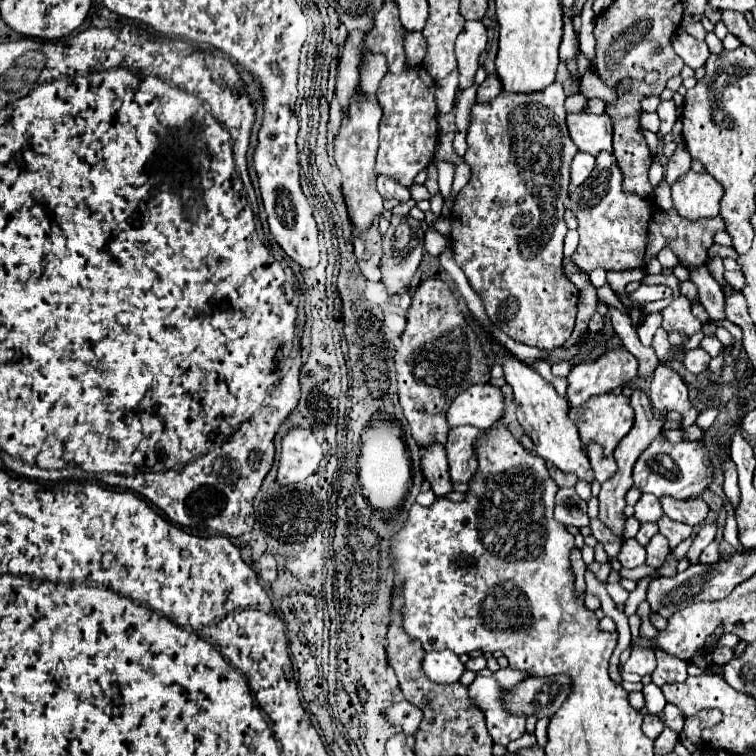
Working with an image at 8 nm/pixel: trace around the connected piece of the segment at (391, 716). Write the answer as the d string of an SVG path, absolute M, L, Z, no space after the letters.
M401 700L401 702L395 702L391 708L387 708L385 718L399 732L413 736L417 732L417 728L419 728L419 722L423 718L423 712L417 706L409 704L407 700Z

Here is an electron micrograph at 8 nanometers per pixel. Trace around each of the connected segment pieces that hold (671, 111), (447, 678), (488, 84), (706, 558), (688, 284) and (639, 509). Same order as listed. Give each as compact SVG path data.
M665 100L665 102L661 102L659 104L659 108L657 108L657 114L659 114L659 118L661 118L661 134L669 134L671 132L671 128L673 128L673 124L675 124L675 120L677 120L677 112L675 112L677 108L675 108L675 102L673 100Z
M443 650L443 652L429 652L423 660L423 670L429 676L429 680L439 684L449 684L457 682L463 676L465 666L455 652Z
M489 74L485 78L485 82L479 86L479 92L477 92L477 102L485 102L485 100L491 100L493 96L497 96L499 92L503 90L503 84L499 80L497 74Z
M713 540L703 552L701 552L701 564L717 564L721 560L719 554L719 544Z
M688 280L680 283L681 294L691 302L691 304L695 304L695 302L699 302L699 296L697 294L697 287L695 284Z
M643 494L639 498L639 502L635 504L635 518L639 522L657 522L661 516L663 516L663 508L661 508L661 502L657 500L657 496Z

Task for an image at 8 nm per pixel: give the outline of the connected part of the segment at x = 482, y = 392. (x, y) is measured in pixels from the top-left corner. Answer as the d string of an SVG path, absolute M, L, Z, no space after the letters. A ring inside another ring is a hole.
M471 386L451 402L447 410L447 422L451 428L471 424L487 430L503 418L503 408L505 398L497 386Z

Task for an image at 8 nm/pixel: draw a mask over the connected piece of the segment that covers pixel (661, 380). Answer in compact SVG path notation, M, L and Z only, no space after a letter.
M659 364L651 382L651 394L649 400L653 404L653 408L661 410L661 412L669 412L669 410L677 410L683 414L683 422L681 426L689 426L695 422L697 418L697 410L689 404L689 396L687 396L687 386L681 380L681 376L667 364Z

